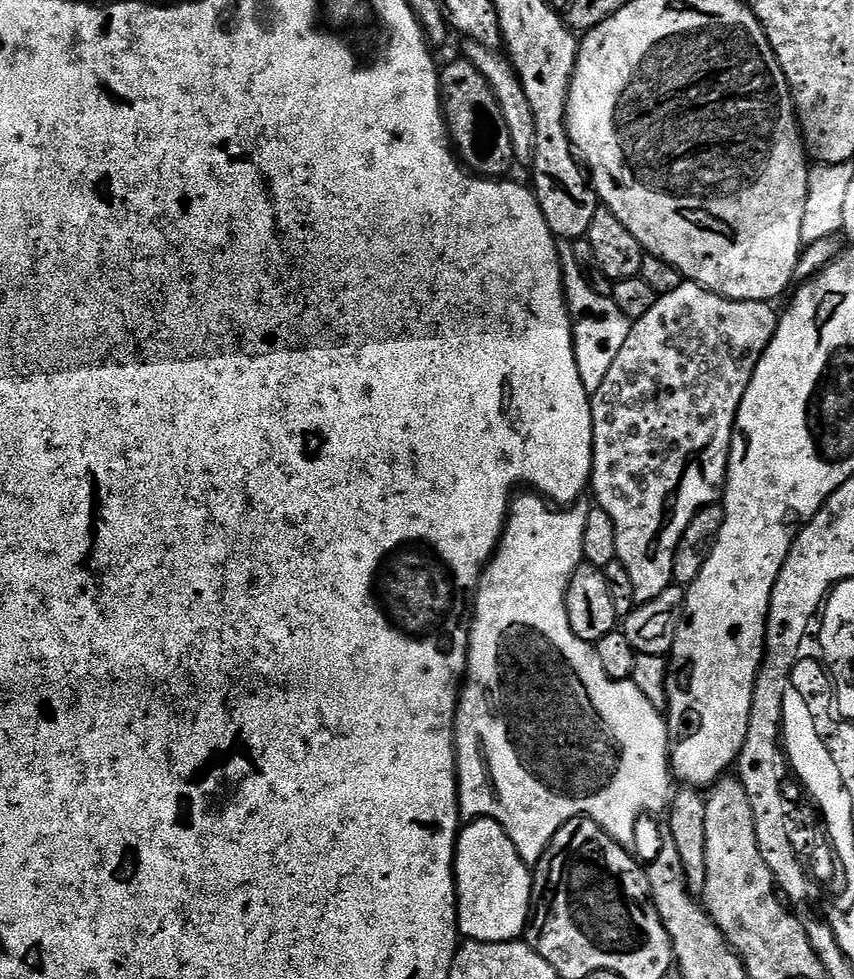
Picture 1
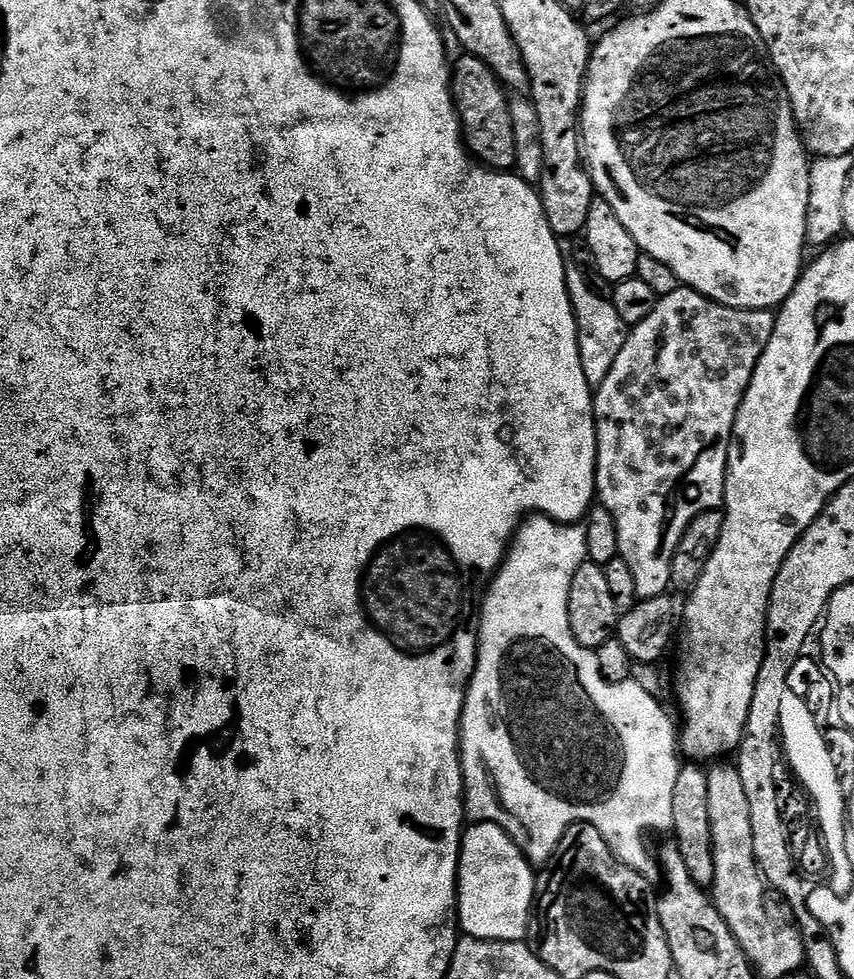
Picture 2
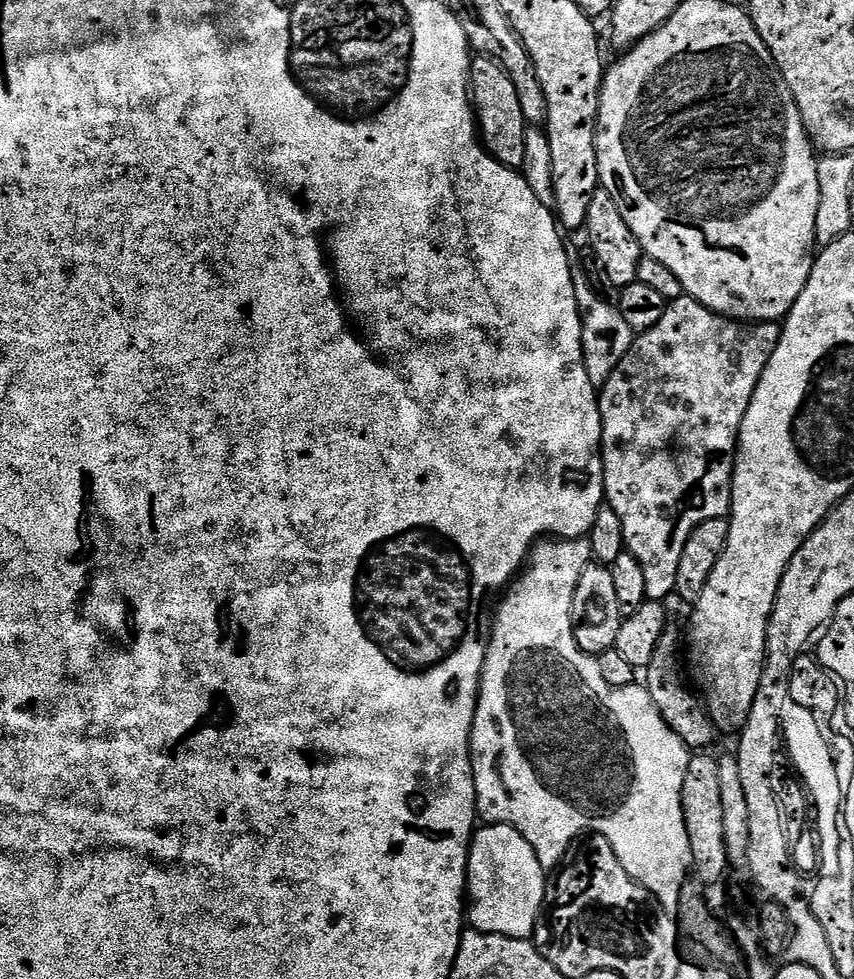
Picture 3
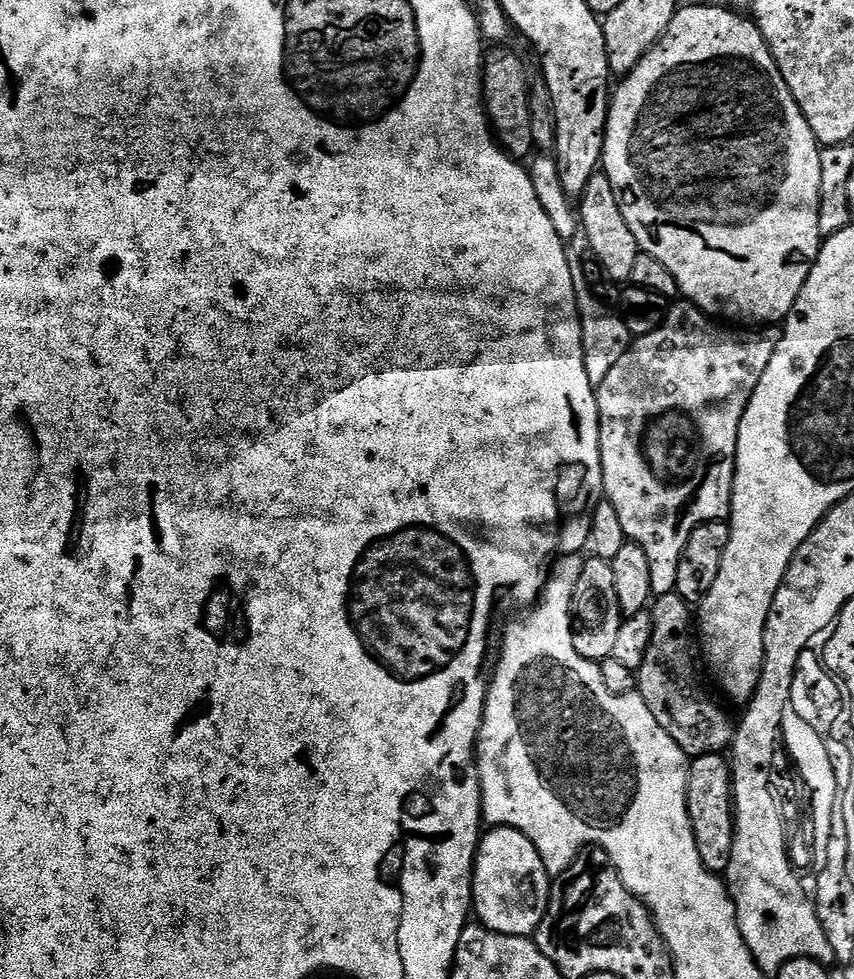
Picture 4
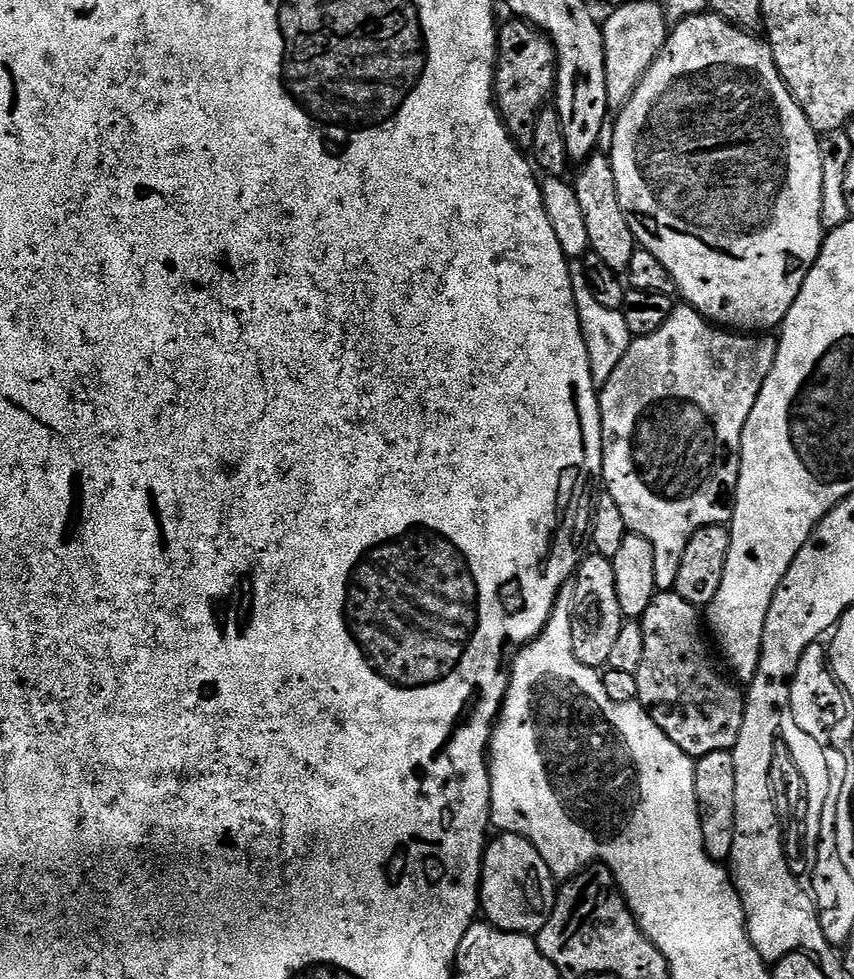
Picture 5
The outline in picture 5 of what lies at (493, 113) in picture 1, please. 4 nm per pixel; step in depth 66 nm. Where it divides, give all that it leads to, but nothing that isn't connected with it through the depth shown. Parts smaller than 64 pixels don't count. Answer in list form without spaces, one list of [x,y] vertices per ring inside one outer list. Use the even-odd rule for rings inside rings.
[[[519,18],[509,19],[509,24],[501,23],[498,28],[498,43],[496,45],[496,108],[500,112],[506,130],[512,136],[512,141],[522,150],[531,149],[534,142],[534,126],[538,122],[540,109],[545,107],[544,100],[553,95],[556,87],[556,51],[551,40],[540,29]]]

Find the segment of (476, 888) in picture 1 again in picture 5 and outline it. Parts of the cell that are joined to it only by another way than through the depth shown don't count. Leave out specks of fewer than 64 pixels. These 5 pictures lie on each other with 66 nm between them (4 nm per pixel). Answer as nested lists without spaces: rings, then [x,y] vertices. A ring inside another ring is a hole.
[[[509,832],[497,835],[484,849],[484,873],[480,876],[480,907],[487,923],[501,928],[504,932],[523,932],[538,934],[550,918],[554,910],[554,902],[558,891],[558,881],[552,875],[550,866],[542,862],[542,854],[525,836],[515,836]]]

